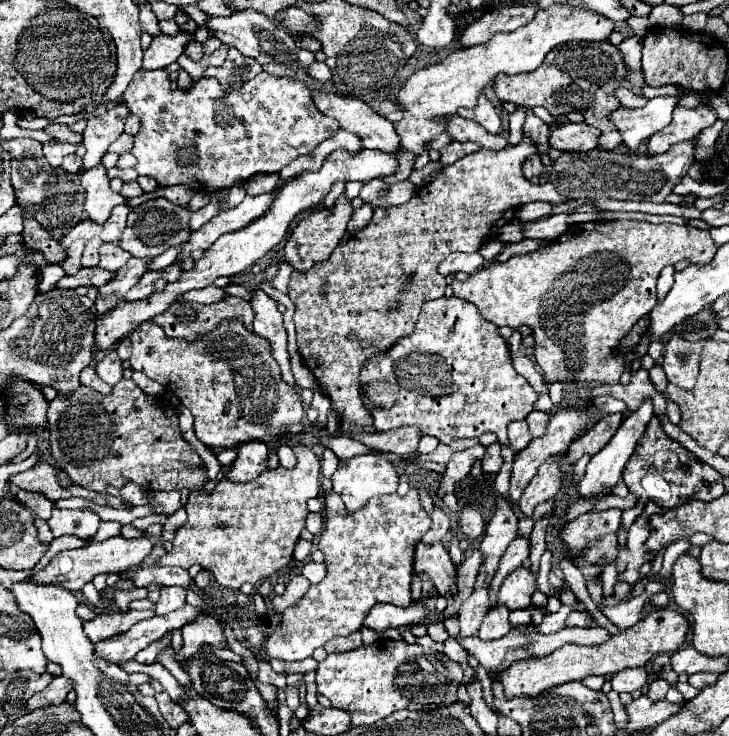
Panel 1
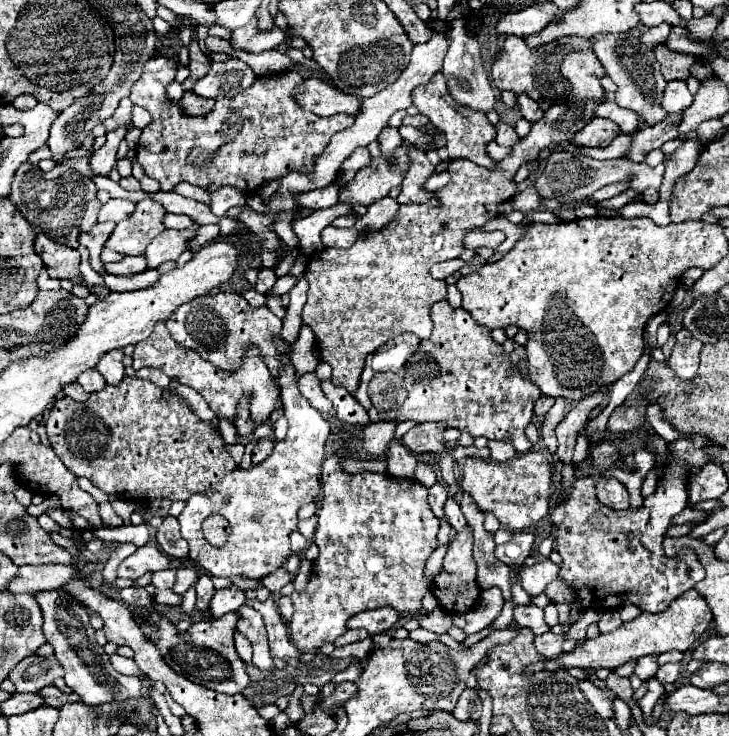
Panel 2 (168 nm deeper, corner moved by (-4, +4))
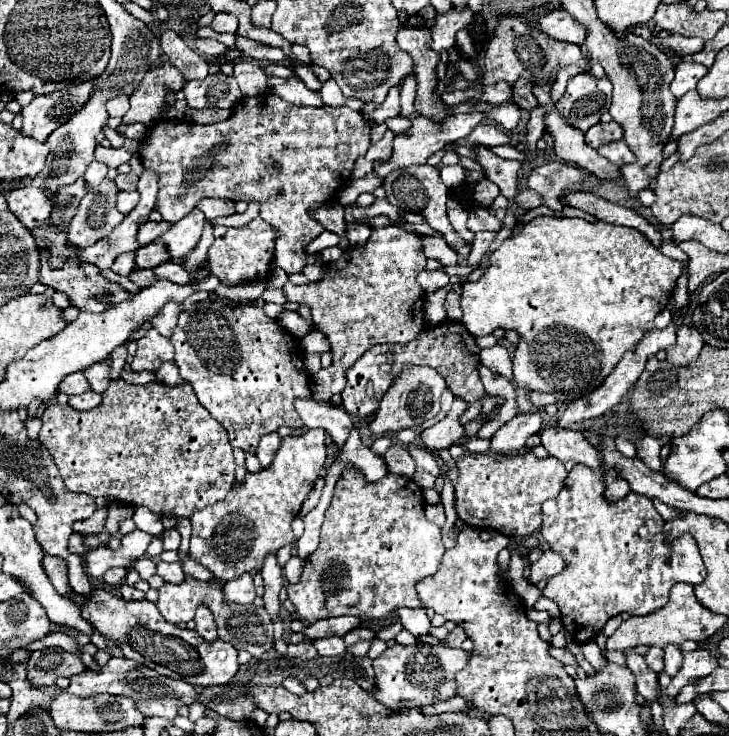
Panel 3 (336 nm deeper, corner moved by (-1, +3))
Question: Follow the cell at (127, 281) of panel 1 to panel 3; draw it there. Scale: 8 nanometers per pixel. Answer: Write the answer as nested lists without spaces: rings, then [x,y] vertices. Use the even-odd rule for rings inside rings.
[[[192,209],[186,217],[176,221],[166,233],[160,235],[160,241],[166,245],[172,259],[182,259],[190,251],[194,251],[202,235],[202,225],[204,225],[204,213]]]

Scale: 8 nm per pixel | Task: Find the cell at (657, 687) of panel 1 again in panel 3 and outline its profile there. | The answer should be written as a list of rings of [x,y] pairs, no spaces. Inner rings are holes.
[[[668,645],[664,651],[666,651],[664,673],[670,675],[670,677],[674,677],[680,671],[680,667],[682,667],[682,653],[680,653],[680,649],[676,645]]]

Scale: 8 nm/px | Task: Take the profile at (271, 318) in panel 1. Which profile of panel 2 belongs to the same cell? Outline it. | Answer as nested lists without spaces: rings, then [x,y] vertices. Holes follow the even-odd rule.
[[[277,338],[277,348],[281,348],[283,360],[283,370],[277,382],[281,386],[283,410],[289,420],[289,432],[285,440],[277,442],[271,456],[261,464],[249,470],[237,468],[233,470],[233,474],[227,474],[221,480],[221,486],[217,486],[217,490],[213,490],[209,498],[205,498],[205,494],[195,494],[177,518],[183,538],[189,542],[189,558],[213,576],[247,576],[261,580],[283,566],[283,562],[291,554],[289,534],[297,528],[299,508],[313,502],[313,498],[321,492],[319,476],[331,426],[317,410],[311,410],[311,406],[305,402],[305,398],[301,398],[297,390],[297,378],[289,358],[291,346],[285,340]],[[211,514],[221,514],[231,524],[229,540],[221,548],[205,542],[201,532],[203,520]]]

